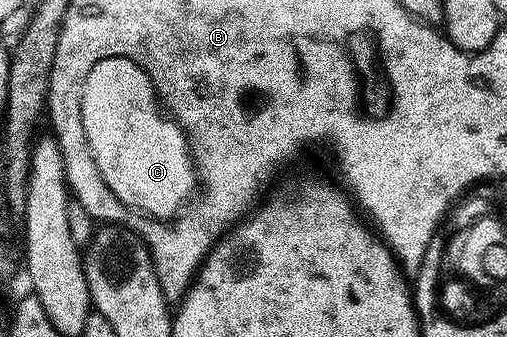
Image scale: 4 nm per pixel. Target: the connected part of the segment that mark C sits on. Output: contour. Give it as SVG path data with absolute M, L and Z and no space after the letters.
M113 55L92 65L82 90L82 124L90 152L96 161L96 169L100 169L100 177L104 177L108 189L116 193L125 207L151 219L170 221L195 194L196 168L194 160L190 158L186 133L164 110L148 73L132 60L123 55Z

